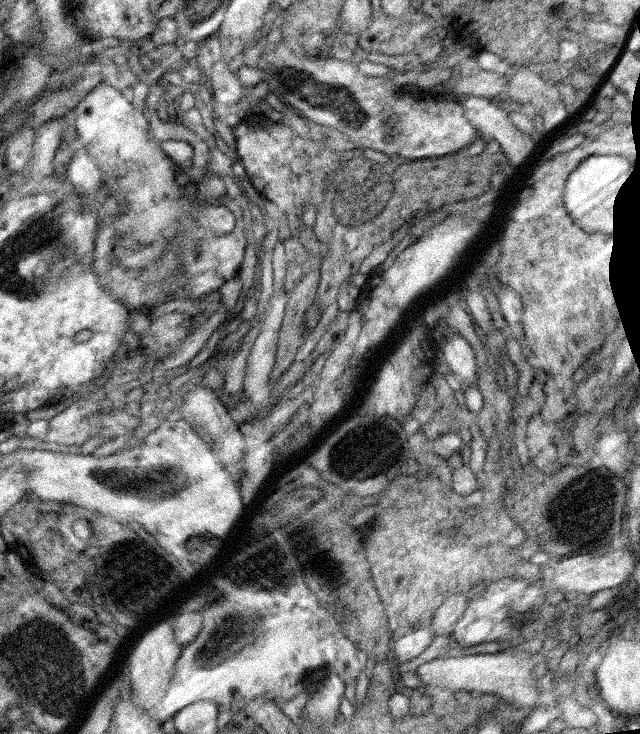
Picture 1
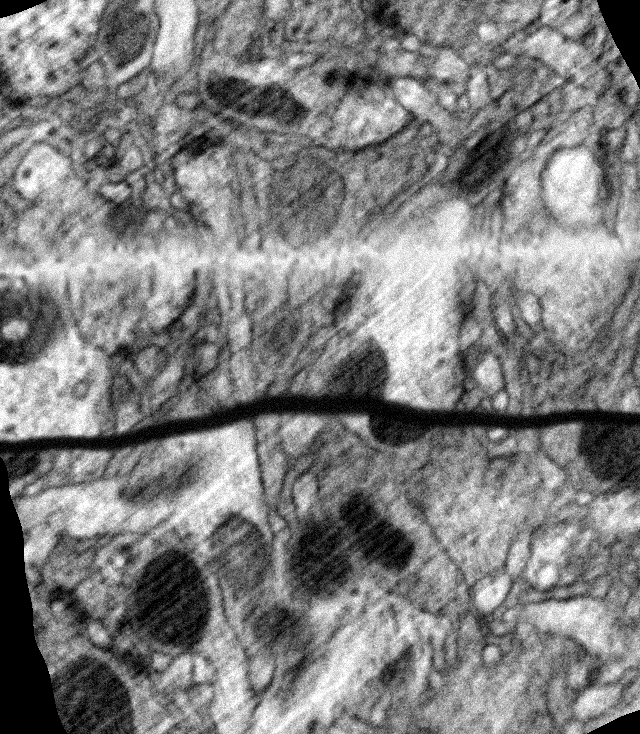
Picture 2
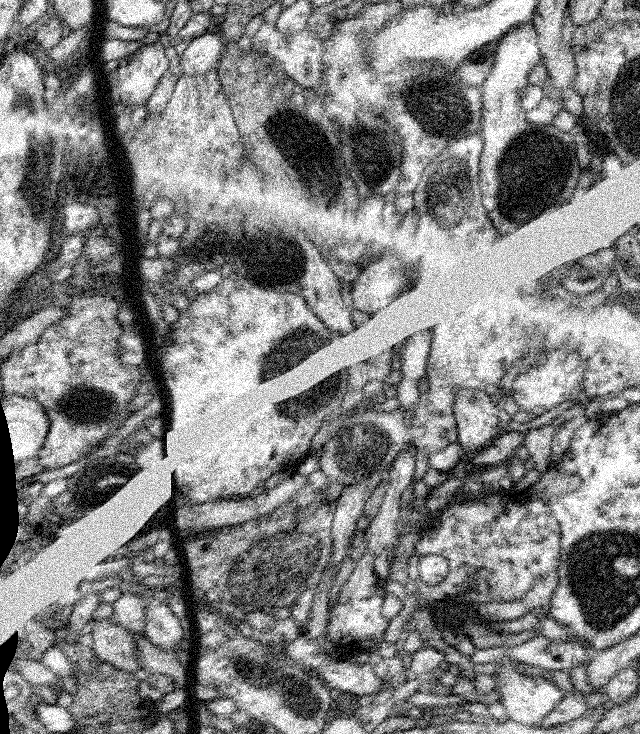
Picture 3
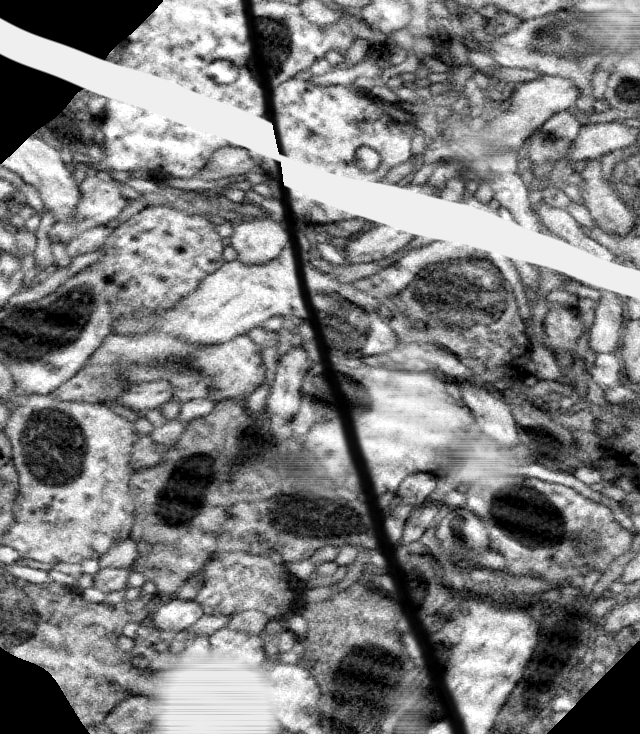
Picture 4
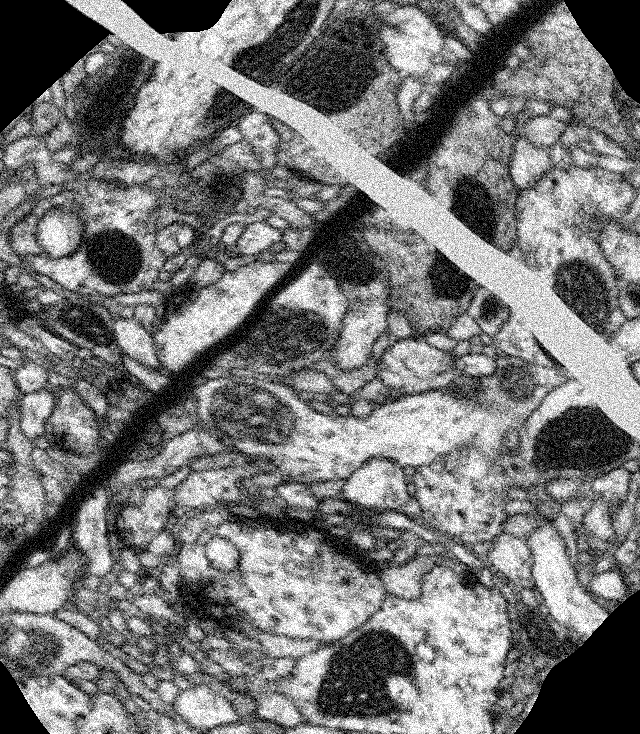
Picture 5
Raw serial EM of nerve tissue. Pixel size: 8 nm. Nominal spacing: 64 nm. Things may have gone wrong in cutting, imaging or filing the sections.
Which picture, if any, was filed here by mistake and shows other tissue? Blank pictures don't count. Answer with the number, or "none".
none

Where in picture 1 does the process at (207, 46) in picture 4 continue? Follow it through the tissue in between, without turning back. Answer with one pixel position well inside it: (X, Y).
(17, 325)

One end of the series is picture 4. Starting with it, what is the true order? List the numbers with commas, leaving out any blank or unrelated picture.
4, 5, 3, 2, 1

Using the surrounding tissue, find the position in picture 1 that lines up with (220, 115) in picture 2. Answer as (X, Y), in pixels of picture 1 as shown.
(281, 98)

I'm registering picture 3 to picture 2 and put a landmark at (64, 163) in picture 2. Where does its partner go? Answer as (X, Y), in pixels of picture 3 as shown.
(500, 690)

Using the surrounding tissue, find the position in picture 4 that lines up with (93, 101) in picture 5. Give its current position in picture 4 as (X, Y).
(561, 664)

